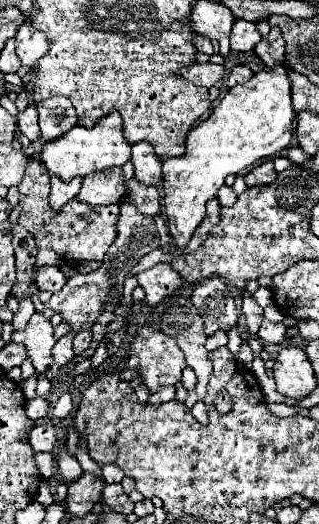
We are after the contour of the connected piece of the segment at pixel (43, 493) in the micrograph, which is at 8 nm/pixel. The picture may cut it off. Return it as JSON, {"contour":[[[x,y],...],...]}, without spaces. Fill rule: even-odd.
{"contour":[[[42,480],[40,488],[38,488],[38,496],[36,496],[36,500],[38,500],[42,506],[48,506],[48,504],[54,502],[52,492],[50,492],[50,486],[48,486],[48,480]]]}

